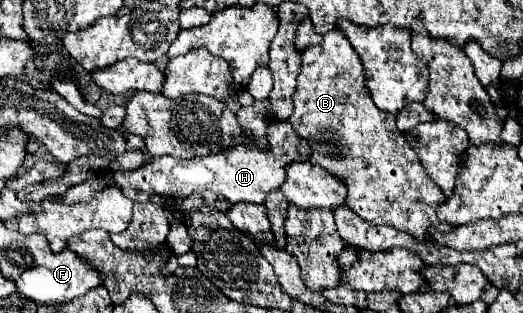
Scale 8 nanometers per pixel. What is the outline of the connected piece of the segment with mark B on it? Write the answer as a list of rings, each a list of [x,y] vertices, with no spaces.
[[[333,29],[331,33],[323,35],[323,41],[315,47],[309,47],[301,53],[301,73],[297,77],[297,91],[293,95],[293,115],[289,117],[289,123],[293,125],[295,133],[311,145],[311,163],[321,165],[331,175],[339,177],[343,185],[347,187],[347,199],[345,205],[357,213],[361,219],[375,223],[375,225],[391,225],[399,231],[405,231],[413,235],[417,241],[431,241],[431,231],[449,233],[455,229],[453,225],[447,225],[445,221],[437,219],[439,203],[445,201],[445,195],[439,191],[439,187],[427,177],[423,171],[415,151],[405,141],[403,133],[395,127],[395,115],[383,113],[375,107],[371,101],[371,95],[367,91],[367,75],[363,75],[363,63],[359,61],[359,55],[351,47],[345,35],[341,31]]]

